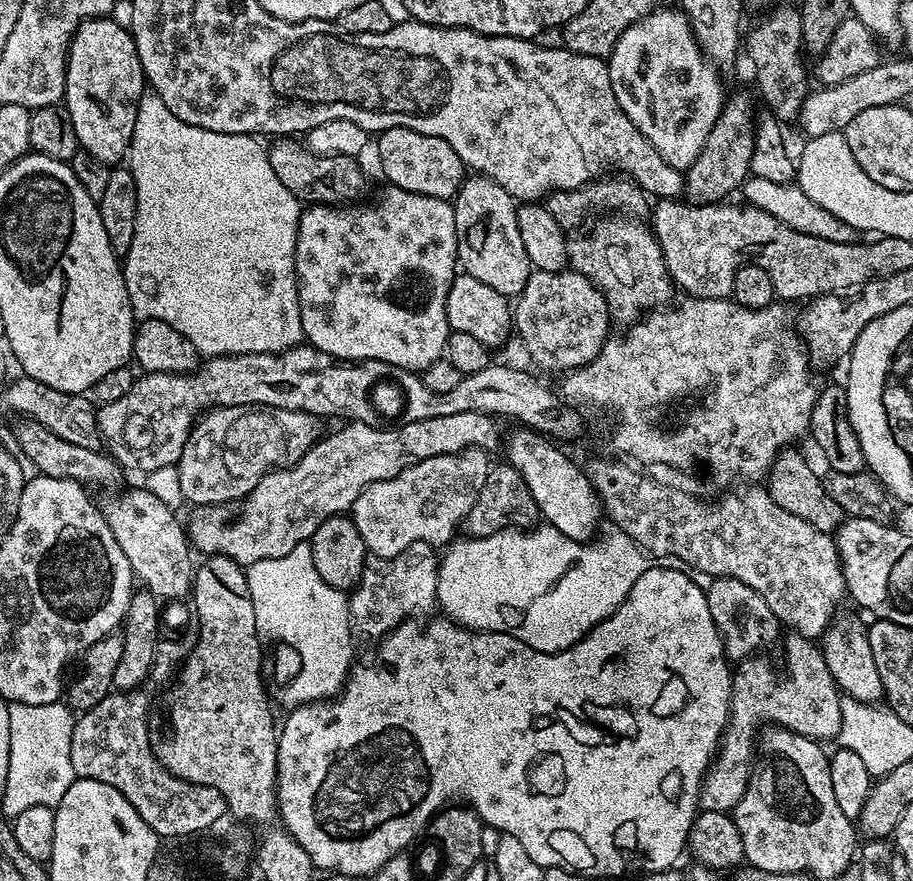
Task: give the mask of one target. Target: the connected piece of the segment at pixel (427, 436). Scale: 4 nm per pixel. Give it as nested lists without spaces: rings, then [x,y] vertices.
[[[466,412],[464,414],[446,414],[446,418],[422,418],[418,422],[410,422],[409,424],[400,422],[397,423],[397,428],[380,428],[376,424],[361,424],[359,422],[348,422],[340,428],[337,432],[321,435],[320,439],[316,441],[315,446],[312,447],[309,452],[305,454],[293,468],[284,468],[280,472],[271,472],[266,474],[262,478],[262,482],[258,482],[258,486],[254,486],[254,490],[248,493],[246,499],[239,505],[240,513],[232,520],[232,508],[227,504],[210,504],[207,506],[200,506],[195,509],[196,512],[189,520],[186,520],[186,531],[191,547],[195,549],[197,553],[204,552],[208,556],[226,556],[238,562],[241,566],[247,566],[254,562],[262,562],[263,560],[281,560],[284,556],[290,554],[290,550],[294,550],[294,546],[299,544],[309,543],[314,534],[314,530],[318,530],[318,526],[322,526],[322,522],[326,522],[326,518],[331,516],[343,516],[351,509],[352,504],[358,498],[360,494],[371,483],[382,482],[383,480],[394,478],[405,467],[414,466],[415,463],[422,462],[426,458],[434,458],[435,455],[453,455],[455,452],[462,452],[468,448],[481,448],[485,450],[492,450],[492,448],[501,447],[502,444],[502,432],[496,429],[497,421],[493,419],[487,412]]]

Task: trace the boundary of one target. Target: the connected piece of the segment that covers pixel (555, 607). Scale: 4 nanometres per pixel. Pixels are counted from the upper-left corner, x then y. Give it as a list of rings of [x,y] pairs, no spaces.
[[[544,522],[539,526],[533,526],[527,530],[509,530],[490,534],[489,536],[473,536],[471,538],[453,539],[447,545],[448,553],[439,557],[440,569],[438,570],[438,582],[436,583],[436,604],[441,608],[443,615],[449,620],[455,620],[464,628],[470,628],[478,632],[505,632],[522,642],[526,646],[534,646],[534,650],[543,652],[565,652],[570,646],[574,646],[594,626],[598,626],[606,618],[610,618],[616,612],[617,606],[630,594],[634,582],[642,578],[642,574],[650,567],[650,557],[640,545],[634,543],[625,532],[611,530],[604,537],[601,535],[600,548],[596,542],[585,542],[568,538],[551,524]]]

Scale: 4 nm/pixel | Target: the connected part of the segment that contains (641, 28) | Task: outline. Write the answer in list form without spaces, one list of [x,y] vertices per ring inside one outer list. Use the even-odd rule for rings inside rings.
[[[676,6],[657,8],[626,29],[613,46],[612,55],[607,57],[606,63],[610,86],[614,86],[614,98],[618,98],[618,106],[626,110],[630,122],[642,130],[654,150],[658,150],[658,154],[662,154],[670,166],[688,169],[698,158],[702,146],[706,146],[706,138],[710,138],[710,130],[714,130],[726,99],[726,91],[720,85],[721,73],[701,50],[688,17]]]

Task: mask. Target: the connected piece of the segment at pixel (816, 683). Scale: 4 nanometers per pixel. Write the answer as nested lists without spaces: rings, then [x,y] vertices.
[[[793,631],[783,637],[783,644],[784,672],[779,672],[770,661],[760,660],[764,658],[749,658],[735,665],[731,715],[728,716],[728,725],[720,740],[716,758],[700,788],[700,806],[703,810],[731,813],[738,806],[742,794],[746,794],[754,771],[756,724],[771,722],[817,742],[825,742],[831,736],[833,739],[840,735],[843,697],[836,679],[832,677],[830,666],[826,666],[823,647],[815,639]]]

